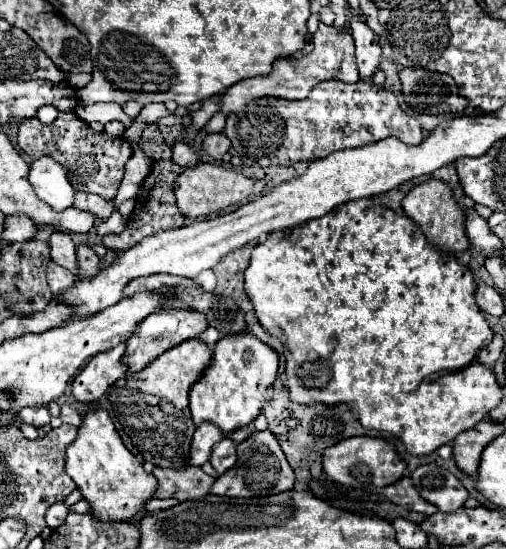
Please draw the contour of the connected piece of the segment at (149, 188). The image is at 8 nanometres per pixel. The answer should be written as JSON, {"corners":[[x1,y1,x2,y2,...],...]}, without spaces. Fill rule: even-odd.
{"corners":[[160,159,152,165,152,171,144,179,142,189,136,197,136,207,134,207,132,215,128,217,126,231,120,233,120,235,106,235,104,237,104,245,108,249,126,251,128,247,140,243,148,235,154,235,154,233,160,233,160,231,166,231,166,229,174,229,174,227,180,227,184,223,184,215,176,207,176,197,172,195,172,183,174,183,174,177,178,173,180,173,180,167,176,167,170,159]]}

